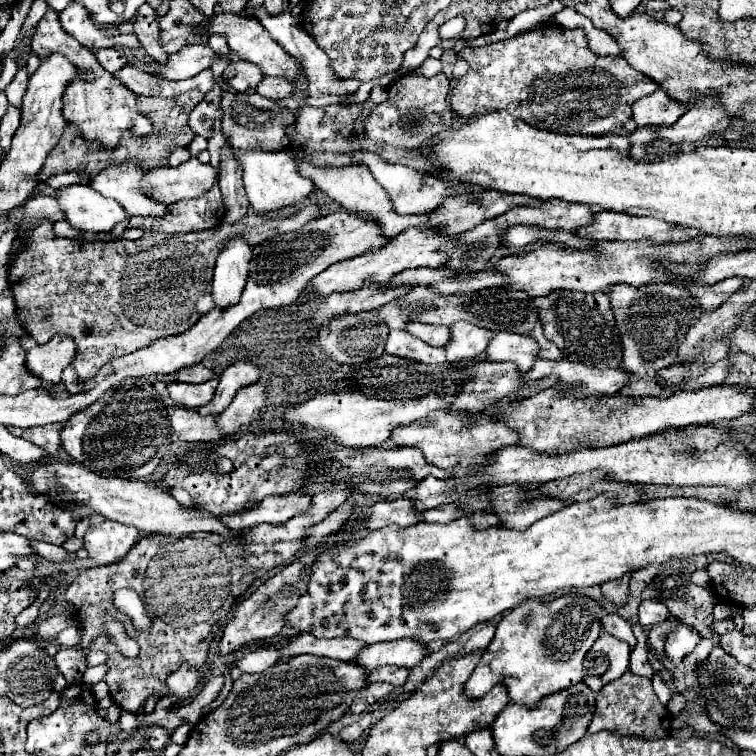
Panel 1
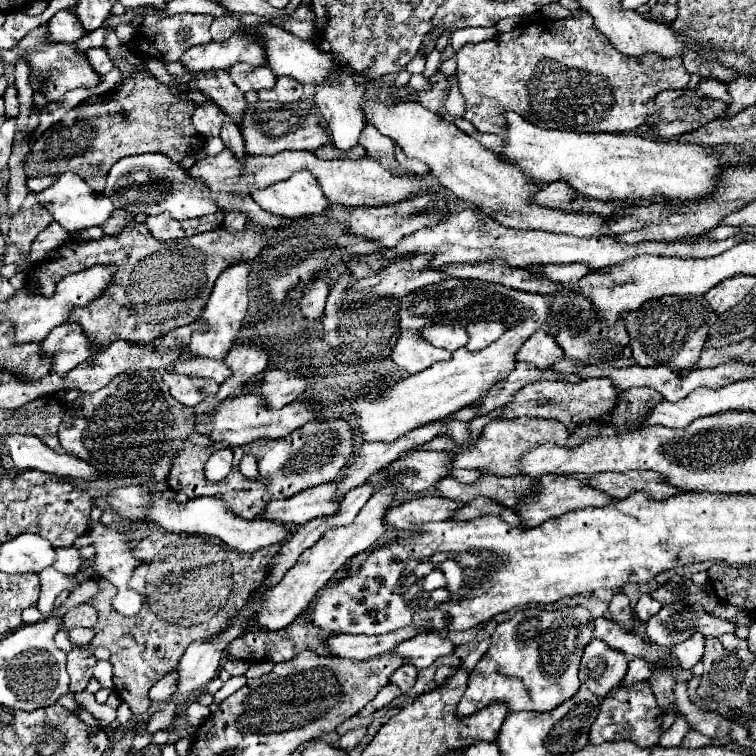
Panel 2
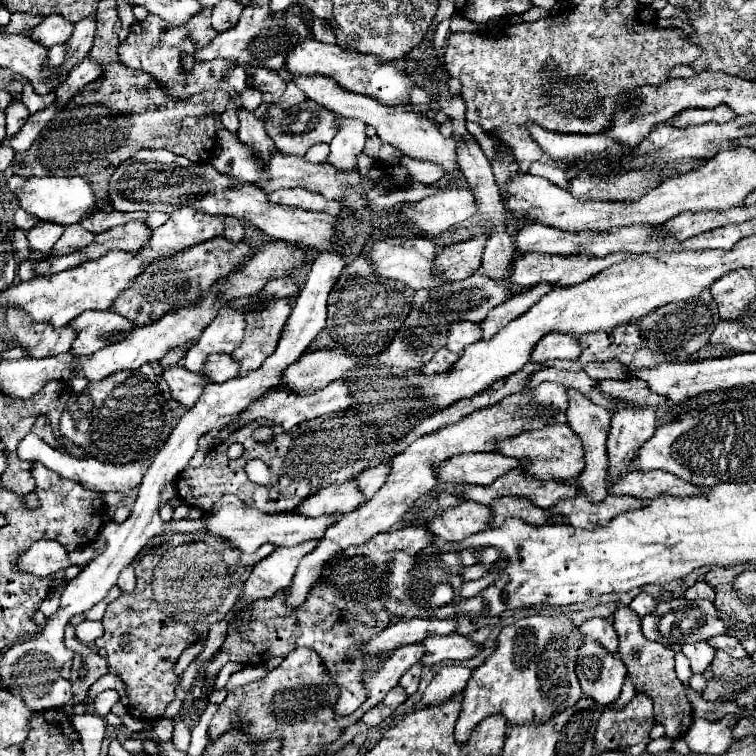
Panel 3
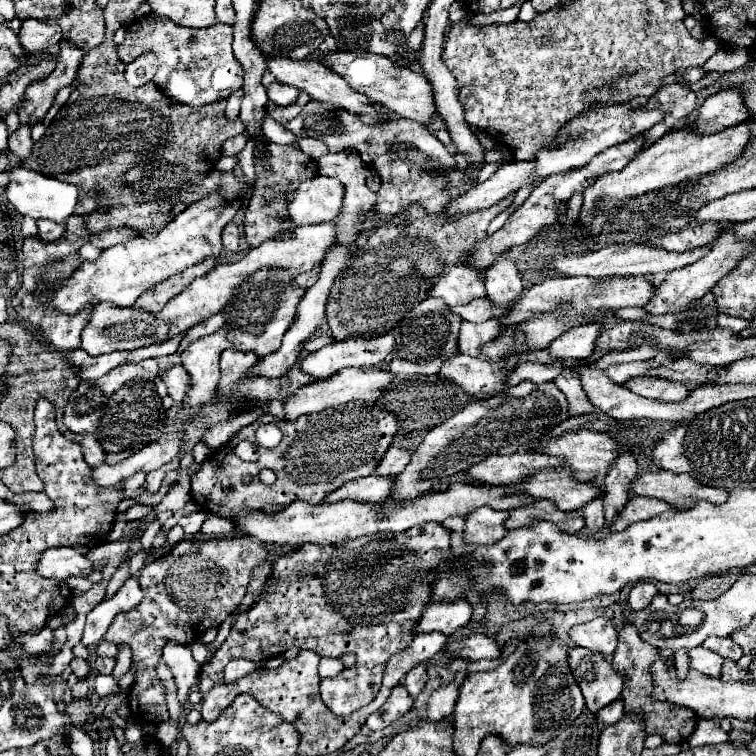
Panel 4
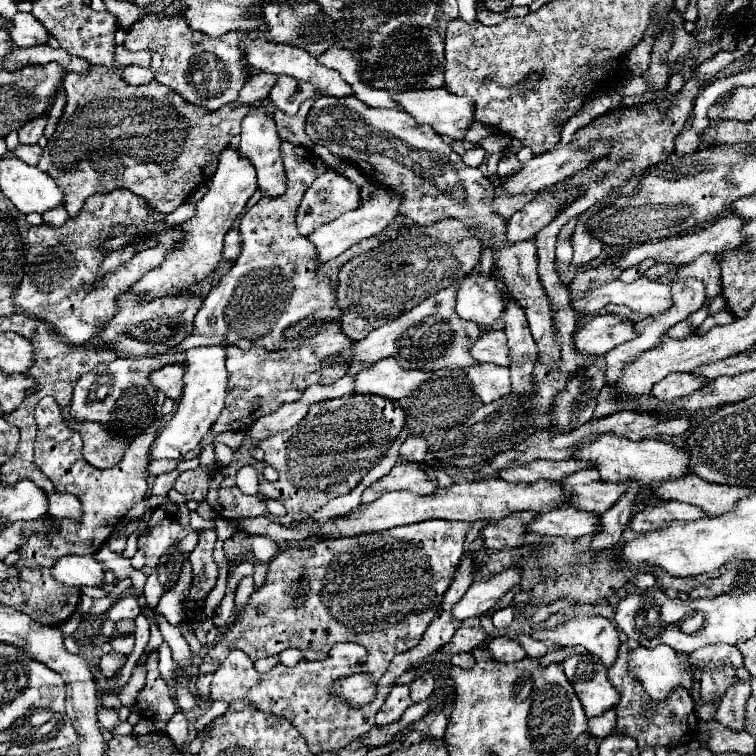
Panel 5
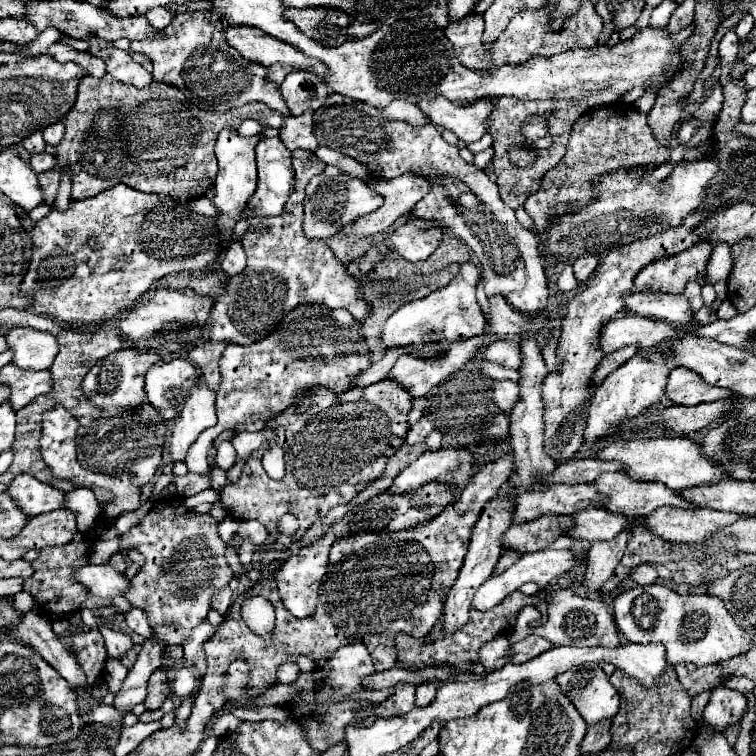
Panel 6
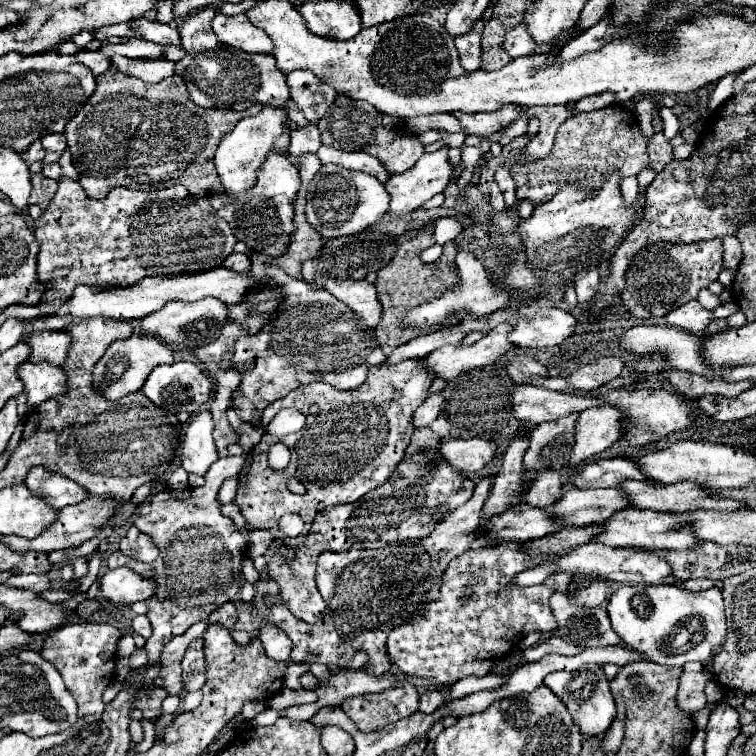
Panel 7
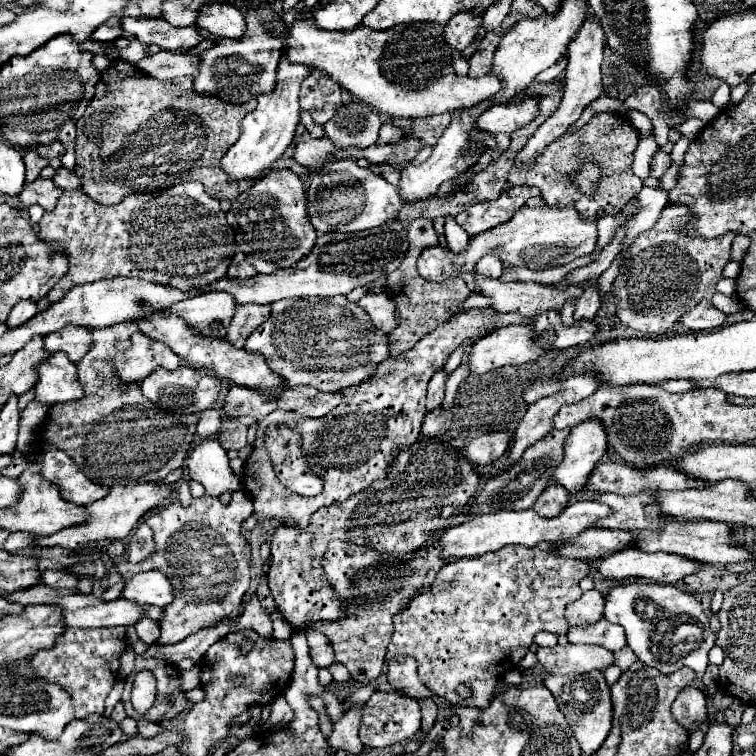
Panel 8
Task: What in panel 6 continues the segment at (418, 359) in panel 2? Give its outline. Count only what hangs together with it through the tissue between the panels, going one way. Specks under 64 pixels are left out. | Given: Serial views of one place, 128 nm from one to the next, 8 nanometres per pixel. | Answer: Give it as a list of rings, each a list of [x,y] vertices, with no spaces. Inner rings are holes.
[[[504,380],[504,382],[494,382],[492,386],[492,394],[494,394],[494,402],[510,414],[510,410],[514,408],[514,404],[520,400],[520,388],[516,382],[510,382],[510,380]]]

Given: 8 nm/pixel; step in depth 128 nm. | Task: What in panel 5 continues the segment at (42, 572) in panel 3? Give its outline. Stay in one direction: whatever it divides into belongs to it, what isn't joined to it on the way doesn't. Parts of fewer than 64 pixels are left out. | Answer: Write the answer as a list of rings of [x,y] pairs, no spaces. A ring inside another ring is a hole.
[[[64,556],[54,564],[54,578],[66,586],[96,586],[102,588],[104,568],[92,556]]]

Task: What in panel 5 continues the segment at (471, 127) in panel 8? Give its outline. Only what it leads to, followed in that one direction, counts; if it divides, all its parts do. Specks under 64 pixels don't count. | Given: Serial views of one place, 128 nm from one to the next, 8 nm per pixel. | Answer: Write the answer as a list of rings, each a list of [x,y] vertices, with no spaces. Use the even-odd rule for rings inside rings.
[[[366,182],[362,186],[362,208],[356,208],[354,212],[342,214],[338,220],[320,226],[314,234],[308,236],[308,240],[314,242],[316,248],[318,248],[320,262],[328,262],[328,260],[340,256],[350,246],[362,242],[362,240],[366,240],[370,236],[380,234],[386,226],[390,226],[390,222],[396,216],[400,216],[400,210],[398,210],[400,202],[402,202],[402,198],[398,194],[390,192],[388,188],[382,188],[382,184],[378,184],[378,182]]]

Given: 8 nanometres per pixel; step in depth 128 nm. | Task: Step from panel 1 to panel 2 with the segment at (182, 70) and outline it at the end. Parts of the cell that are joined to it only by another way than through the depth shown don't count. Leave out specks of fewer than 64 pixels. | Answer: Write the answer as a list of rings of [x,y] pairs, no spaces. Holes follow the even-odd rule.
[[[236,30],[224,42],[210,42],[202,46],[194,46],[184,52],[182,64],[188,72],[202,70],[228,70],[238,62],[248,62],[254,66],[266,64],[266,48],[262,48],[262,40],[258,36],[248,36],[242,30]]]

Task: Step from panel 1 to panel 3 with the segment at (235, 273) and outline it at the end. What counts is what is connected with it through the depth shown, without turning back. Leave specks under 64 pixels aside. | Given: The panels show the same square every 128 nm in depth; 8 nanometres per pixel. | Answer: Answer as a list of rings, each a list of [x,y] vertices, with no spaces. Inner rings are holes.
[[[222,306],[218,316],[206,326],[196,346],[192,346],[184,356],[184,368],[190,372],[202,372],[206,358],[216,352],[232,354],[232,350],[242,342],[244,336],[244,314],[240,310]]]

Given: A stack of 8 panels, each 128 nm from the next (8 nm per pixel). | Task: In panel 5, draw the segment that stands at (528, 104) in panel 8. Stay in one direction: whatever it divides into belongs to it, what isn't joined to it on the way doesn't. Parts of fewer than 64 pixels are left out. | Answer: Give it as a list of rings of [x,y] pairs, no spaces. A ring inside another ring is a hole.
[[[446,88],[438,90],[412,90],[412,92],[402,92],[394,94],[394,100],[400,104],[400,108],[408,114],[412,114],[420,124],[432,126],[438,134],[450,136],[452,140],[462,140],[466,128],[472,126],[474,122],[474,100],[470,98],[460,98],[448,92]]]

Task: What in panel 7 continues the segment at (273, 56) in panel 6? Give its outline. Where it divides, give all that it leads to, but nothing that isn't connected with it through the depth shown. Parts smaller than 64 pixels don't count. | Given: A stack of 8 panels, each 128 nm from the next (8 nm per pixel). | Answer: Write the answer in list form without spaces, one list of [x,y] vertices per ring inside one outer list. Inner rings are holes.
[[[216,12],[212,18],[212,30],[220,42],[232,48],[240,48],[244,52],[272,52],[272,40],[244,14],[226,16],[222,12]]]

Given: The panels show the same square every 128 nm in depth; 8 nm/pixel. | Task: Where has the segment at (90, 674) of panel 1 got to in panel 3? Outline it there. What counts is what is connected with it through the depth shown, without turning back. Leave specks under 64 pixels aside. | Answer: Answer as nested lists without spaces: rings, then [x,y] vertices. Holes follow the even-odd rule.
[[[106,690],[106,692],[98,694],[98,706],[94,706],[96,714],[100,714],[102,718],[104,718],[104,716],[108,716],[110,708],[112,708],[118,700],[120,700],[120,696],[118,696],[118,692],[116,692],[116,690]]]

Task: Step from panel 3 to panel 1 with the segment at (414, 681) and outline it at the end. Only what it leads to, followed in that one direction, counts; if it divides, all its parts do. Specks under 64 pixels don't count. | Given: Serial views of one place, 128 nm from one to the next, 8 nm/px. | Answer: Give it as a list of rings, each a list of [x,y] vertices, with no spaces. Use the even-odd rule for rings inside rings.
[[[382,666],[370,672],[370,682],[388,682],[392,686],[404,686],[408,680],[410,670],[400,666]]]

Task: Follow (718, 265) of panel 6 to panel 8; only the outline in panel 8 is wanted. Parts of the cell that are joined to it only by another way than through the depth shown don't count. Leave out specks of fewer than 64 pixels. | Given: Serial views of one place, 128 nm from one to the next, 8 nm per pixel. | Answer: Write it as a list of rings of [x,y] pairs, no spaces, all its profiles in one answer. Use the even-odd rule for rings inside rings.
[[[738,234],[738,236],[734,238],[734,244],[732,244],[732,260],[740,262],[740,260],[744,258],[744,254],[746,254],[748,246],[750,246],[750,238]]]

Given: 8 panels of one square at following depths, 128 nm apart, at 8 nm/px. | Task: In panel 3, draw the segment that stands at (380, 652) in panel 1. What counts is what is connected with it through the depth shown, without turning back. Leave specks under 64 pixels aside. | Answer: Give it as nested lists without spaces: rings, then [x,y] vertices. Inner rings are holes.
[[[458,632],[448,636],[430,636],[422,642],[426,646],[426,654],[422,658],[422,664],[432,666],[440,664],[444,660],[470,660],[474,658],[482,646]]]

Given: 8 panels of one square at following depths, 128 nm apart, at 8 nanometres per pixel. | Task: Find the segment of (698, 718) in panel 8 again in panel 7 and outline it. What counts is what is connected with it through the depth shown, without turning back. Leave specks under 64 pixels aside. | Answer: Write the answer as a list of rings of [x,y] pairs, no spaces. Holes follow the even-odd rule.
[[[684,672],[680,678],[680,688],[678,688],[678,708],[686,712],[688,716],[696,714],[706,706],[706,696],[704,696],[704,686],[712,676],[706,672]]]

